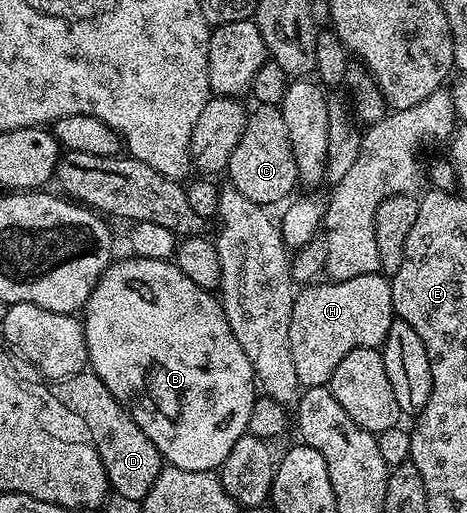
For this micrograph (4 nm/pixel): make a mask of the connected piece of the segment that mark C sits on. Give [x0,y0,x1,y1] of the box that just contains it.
[227,103,298,205]

